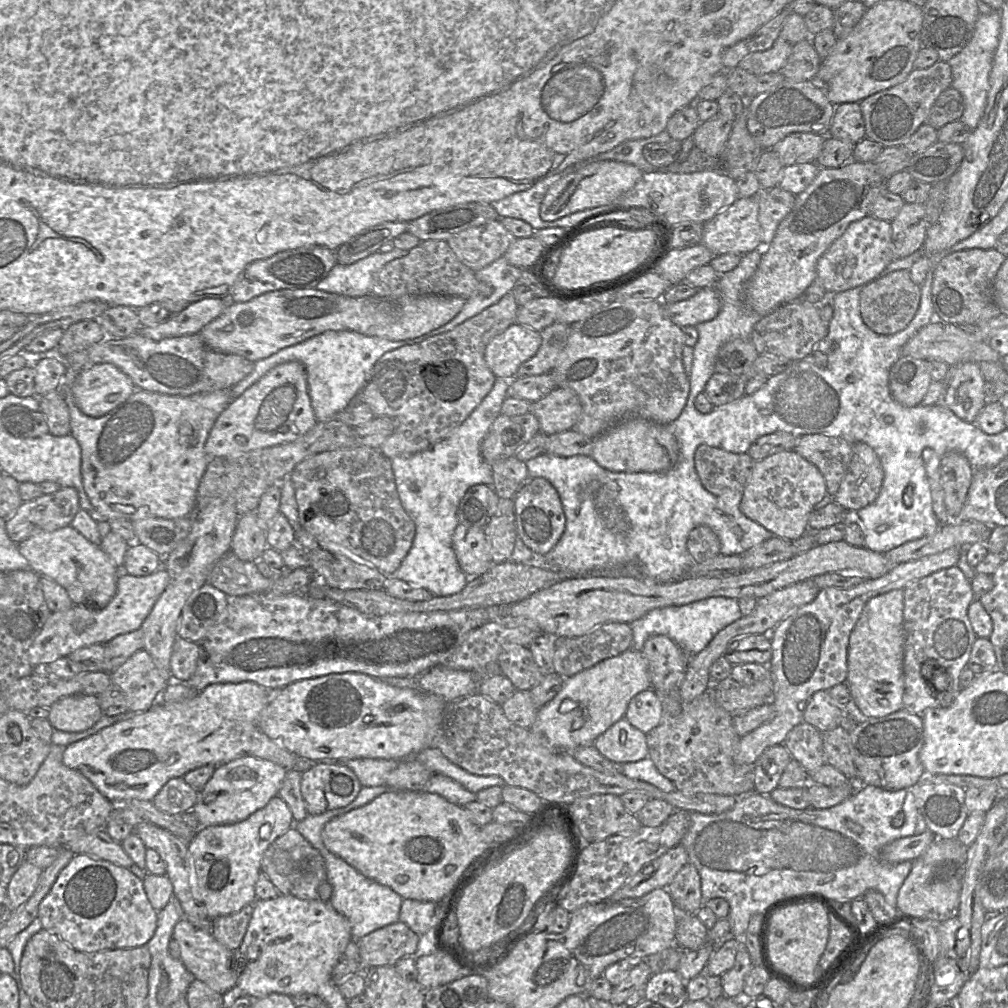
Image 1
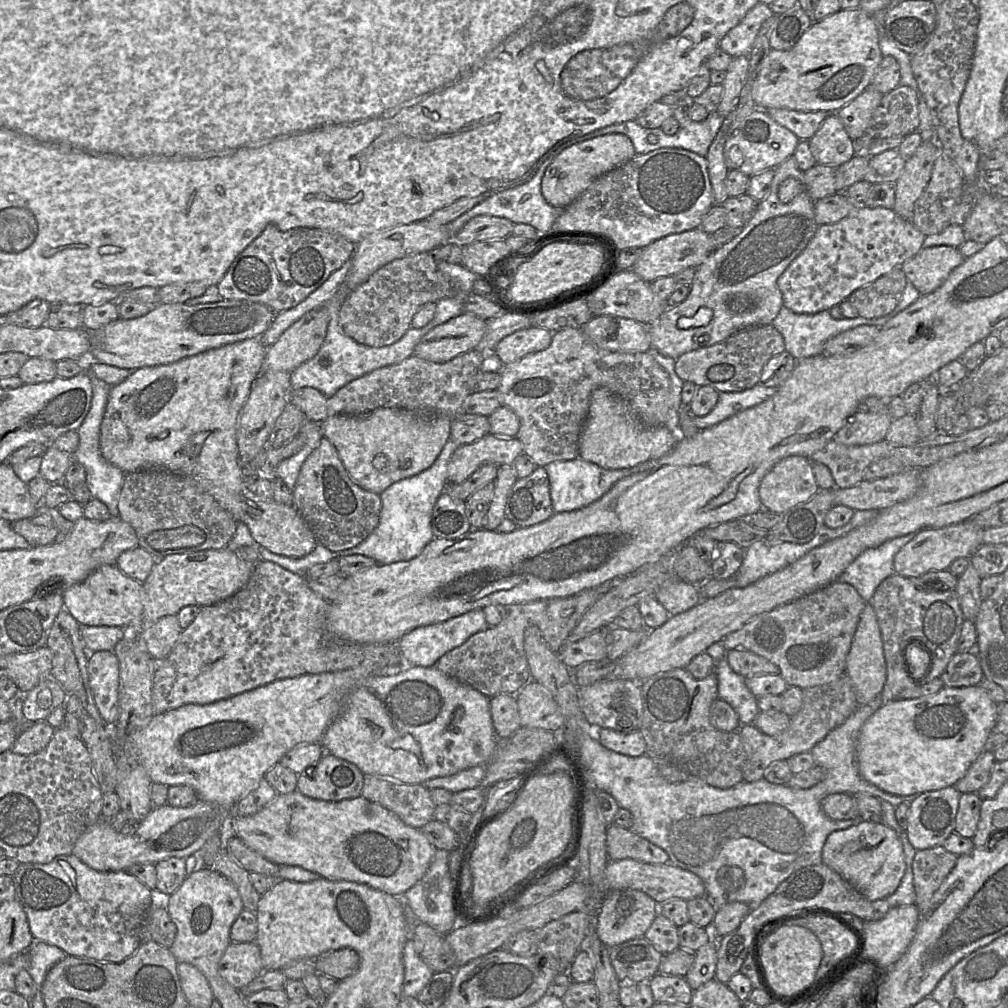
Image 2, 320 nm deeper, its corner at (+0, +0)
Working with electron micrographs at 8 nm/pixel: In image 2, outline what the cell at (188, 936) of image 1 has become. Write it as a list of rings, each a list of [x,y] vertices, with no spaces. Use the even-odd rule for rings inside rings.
[[[231,942],[219,962],[220,975],[237,990],[264,971],[256,942]]]

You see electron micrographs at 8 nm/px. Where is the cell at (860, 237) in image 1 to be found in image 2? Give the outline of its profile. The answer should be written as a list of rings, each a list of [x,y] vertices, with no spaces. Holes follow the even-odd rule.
[[[858,206],[849,216],[833,224],[820,225],[806,248],[779,276],[777,285],[783,306],[795,313],[815,314],[830,310],[847,300],[848,296],[880,276],[890,272],[923,247],[925,235],[911,222],[899,216],[892,208]]]

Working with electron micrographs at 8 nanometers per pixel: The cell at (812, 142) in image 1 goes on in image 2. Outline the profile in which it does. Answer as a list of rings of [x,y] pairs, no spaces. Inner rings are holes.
[[[755,108],[728,137],[724,146],[725,164],[728,170],[739,170],[751,177],[775,169],[793,155],[799,141],[793,132],[772,119],[766,110]]]

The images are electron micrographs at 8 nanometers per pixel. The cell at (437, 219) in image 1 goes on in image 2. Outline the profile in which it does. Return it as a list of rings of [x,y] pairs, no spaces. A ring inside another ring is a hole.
[[[478,215],[471,218],[453,240],[461,245],[467,245],[475,241],[505,239],[513,234],[514,222],[507,218],[493,215]]]

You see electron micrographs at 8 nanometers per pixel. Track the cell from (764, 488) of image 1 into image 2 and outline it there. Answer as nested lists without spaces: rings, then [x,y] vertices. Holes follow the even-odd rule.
[[[798,455],[778,461],[760,482],[762,508],[781,515],[811,499],[820,490],[812,463],[809,458]]]

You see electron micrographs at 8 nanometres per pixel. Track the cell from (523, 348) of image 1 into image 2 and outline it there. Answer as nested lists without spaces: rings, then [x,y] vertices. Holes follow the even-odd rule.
[[[530,326],[519,329],[502,338],[495,347],[495,353],[504,365],[514,363],[527,354],[547,348],[553,338],[553,332]]]

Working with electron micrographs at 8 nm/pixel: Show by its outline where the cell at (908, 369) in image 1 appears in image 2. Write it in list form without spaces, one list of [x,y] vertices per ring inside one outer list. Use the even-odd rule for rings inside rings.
[[[857,410],[834,435],[833,440],[848,446],[881,442],[885,440],[892,420],[887,410],[876,413]]]

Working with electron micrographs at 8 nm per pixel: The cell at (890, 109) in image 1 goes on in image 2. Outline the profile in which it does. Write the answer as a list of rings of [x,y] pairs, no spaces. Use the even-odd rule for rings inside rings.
[[[865,89],[836,112],[852,140],[864,134],[882,97],[883,94],[876,90]]]

